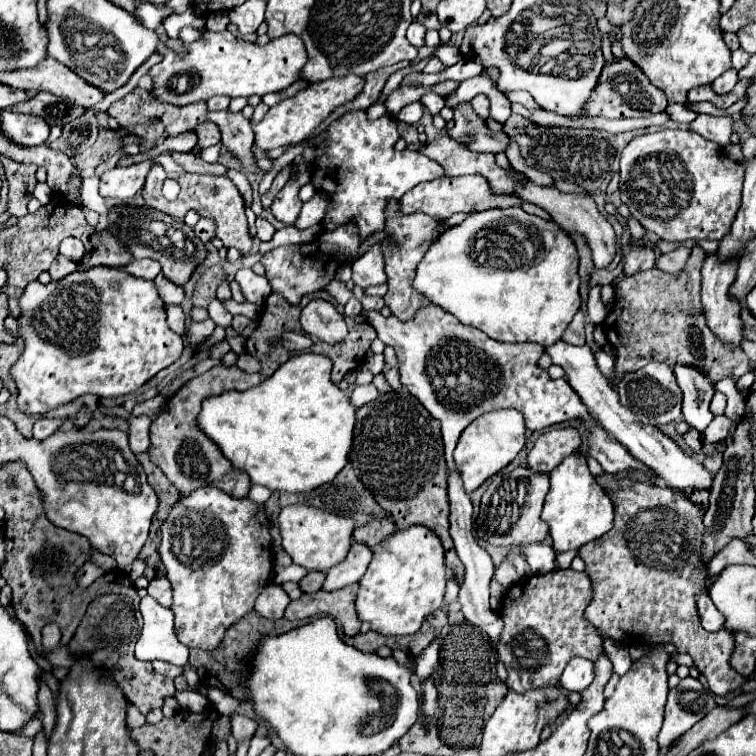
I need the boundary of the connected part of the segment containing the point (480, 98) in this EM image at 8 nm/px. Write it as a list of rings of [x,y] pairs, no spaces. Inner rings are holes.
[[[476,95],[472,101],[472,107],[474,107],[474,111],[482,117],[482,119],[486,119],[488,117],[488,109],[490,109],[490,101],[488,101],[488,97],[486,95]]]

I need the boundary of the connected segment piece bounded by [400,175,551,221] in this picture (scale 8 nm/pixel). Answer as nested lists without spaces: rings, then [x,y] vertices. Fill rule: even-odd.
[[[464,175],[464,177],[440,177],[428,183],[420,183],[414,189],[410,189],[402,199],[400,199],[400,213],[408,215],[408,213],[426,213],[432,215],[436,219],[448,219],[454,213],[472,213],[472,211],[484,211],[484,209],[492,209],[492,207],[508,207],[508,205],[520,205],[524,207],[530,215],[538,215],[546,221],[550,221],[551,217],[542,209],[532,207],[528,203],[520,203],[520,199],[508,199],[506,195],[492,195],[488,191],[488,183],[484,183],[484,179],[480,179],[480,175]]]

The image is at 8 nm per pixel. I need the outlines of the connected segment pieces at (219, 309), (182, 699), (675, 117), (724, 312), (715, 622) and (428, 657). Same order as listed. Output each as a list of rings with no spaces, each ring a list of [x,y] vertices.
[[[212,299],[210,305],[206,307],[206,311],[208,311],[210,319],[212,319],[216,325],[224,327],[224,329],[226,329],[226,327],[230,325],[230,321],[232,321],[232,315],[224,309],[224,305],[222,305],[218,299]]]
[[[186,689],[186,691],[176,691],[176,693],[174,693],[174,699],[178,701],[178,705],[180,705],[182,709],[188,709],[188,711],[192,711],[192,713],[200,713],[202,709],[208,707],[208,699],[206,699],[204,695],[200,695],[200,693],[196,693],[196,691],[190,691],[190,689]]]
[[[668,105],[666,113],[672,121],[678,121],[678,123],[692,123],[698,117],[698,113],[686,109],[684,105]]]
[[[716,253],[706,255],[704,265],[702,265],[702,305],[704,305],[704,315],[708,313],[708,327],[714,331],[714,335],[718,339],[722,339],[724,343],[740,347],[740,341],[744,339],[740,335],[740,327],[742,327],[740,315],[738,315],[740,303],[728,295],[728,287],[736,279],[736,267],[738,267],[736,259],[720,261],[720,257]]]
[[[706,593],[700,595],[698,601],[698,615],[700,615],[700,623],[706,631],[718,631],[724,627],[724,615],[714,607],[714,603],[710,601],[710,597]]]
[[[436,639],[422,655],[416,657],[416,675],[418,675],[418,679],[426,679],[434,673],[436,665],[438,665],[438,645],[440,645],[440,641]]]

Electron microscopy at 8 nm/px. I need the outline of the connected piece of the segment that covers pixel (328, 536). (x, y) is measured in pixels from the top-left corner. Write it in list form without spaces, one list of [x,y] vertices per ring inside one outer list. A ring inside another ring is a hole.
[[[290,505],[282,507],[278,515],[282,547],[292,557],[292,561],[308,571],[326,571],[340,563],[352,545],[354,521],[344,519],[310,505]]]

